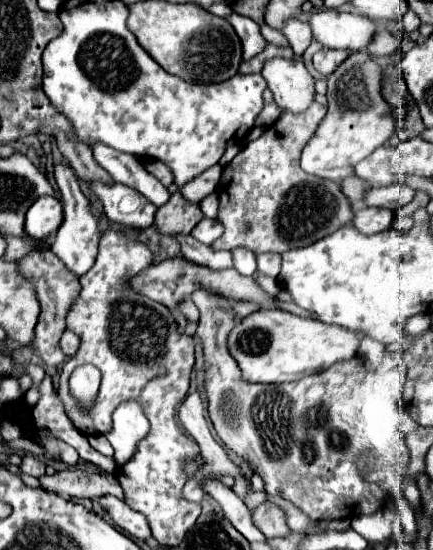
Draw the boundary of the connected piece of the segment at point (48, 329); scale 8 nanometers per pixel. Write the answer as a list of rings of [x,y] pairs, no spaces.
[[[31,251],[29,255],[25,255],[21,259],[19,265],[21,265],[19,269],[35,283],[37,297],[39,297],[39,303],[41,303],[41,315],[39,315],[39,323],[35,327],[35,339],[31,343],[31,349],[49,367],[59,367],[67,359],[59,349],[59,339],[65,331],[67,311],[77,301],[77,295],[81,291],[79,277],[71,275],[71,271],[65,267],[65,263],[61,263],[61,259],[57,259],[57,255],[53,255],[53,251]]]

